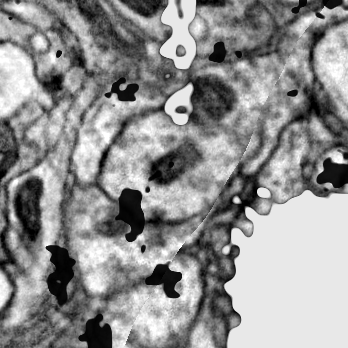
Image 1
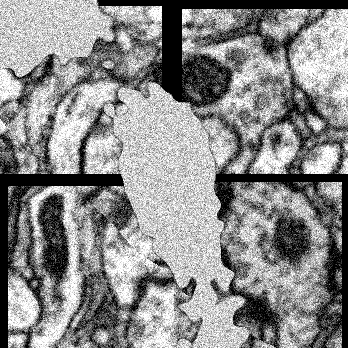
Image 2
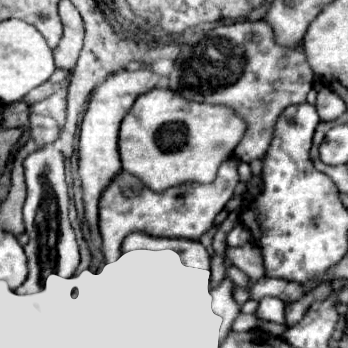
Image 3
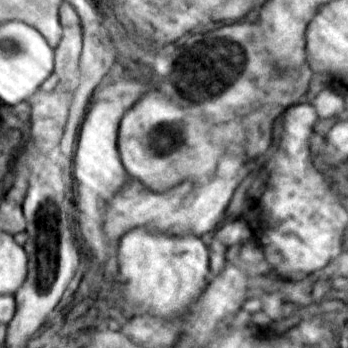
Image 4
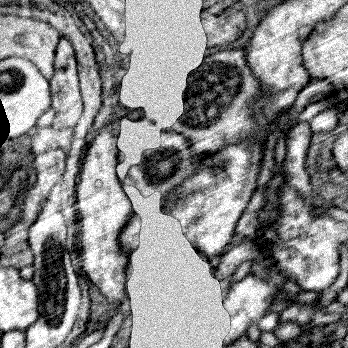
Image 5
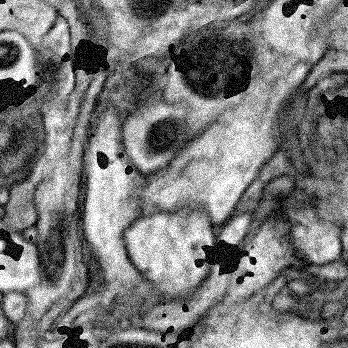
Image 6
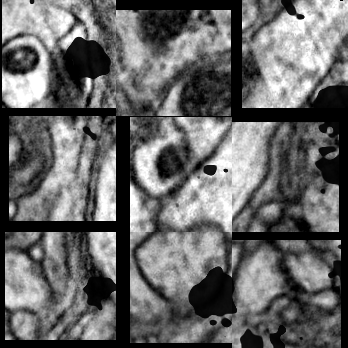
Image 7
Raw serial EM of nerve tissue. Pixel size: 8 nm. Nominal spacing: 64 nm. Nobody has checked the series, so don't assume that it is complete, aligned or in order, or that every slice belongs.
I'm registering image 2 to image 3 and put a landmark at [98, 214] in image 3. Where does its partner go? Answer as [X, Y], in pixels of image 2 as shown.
[106, 254]

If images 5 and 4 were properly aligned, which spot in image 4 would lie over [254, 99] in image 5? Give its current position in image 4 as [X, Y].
[256, 78]

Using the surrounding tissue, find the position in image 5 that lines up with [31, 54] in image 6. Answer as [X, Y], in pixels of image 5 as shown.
[38, 81]

